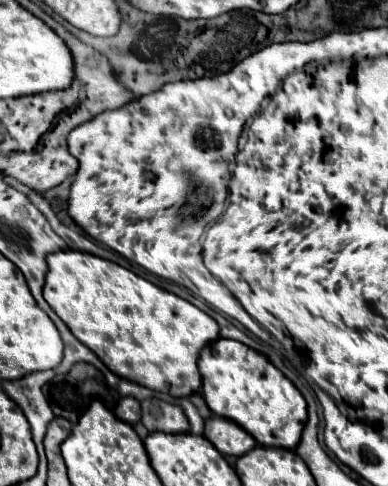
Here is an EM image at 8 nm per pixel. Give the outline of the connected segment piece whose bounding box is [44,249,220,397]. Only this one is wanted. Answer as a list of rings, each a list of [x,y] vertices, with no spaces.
[[[64,249],[46,257],[48,273],[44,285],[44,299],[56,311],[56,315],[68,325],[72,335],[90,347],[96,357],[118,377],[148,387],[160,393],[172,393],[174,397],[190,397],[202,387],[198,357],[206,343],[216,341],[220,335],[218,323],[194,307],[192,303],[152,285],[150,281],[134,275],[132,271],[100,259],[90,253]]]

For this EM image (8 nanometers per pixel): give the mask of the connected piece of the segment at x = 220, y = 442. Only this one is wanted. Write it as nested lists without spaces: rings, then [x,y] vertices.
[[[224,417],[206,419],[204,437],[222,455],[234,455],[234,457],[242,457],[244,453],[248,453],[256,445],[252,435],[244,433],[244,429],[240,429],[234,421],[228,421]]]

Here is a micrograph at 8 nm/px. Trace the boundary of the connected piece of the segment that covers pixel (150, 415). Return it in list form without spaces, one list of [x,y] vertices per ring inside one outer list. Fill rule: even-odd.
[[[146,399],[142,405],[142,425],[154,433],[188,433],[190,423],[178,405],[170,405],[162,399]]]

